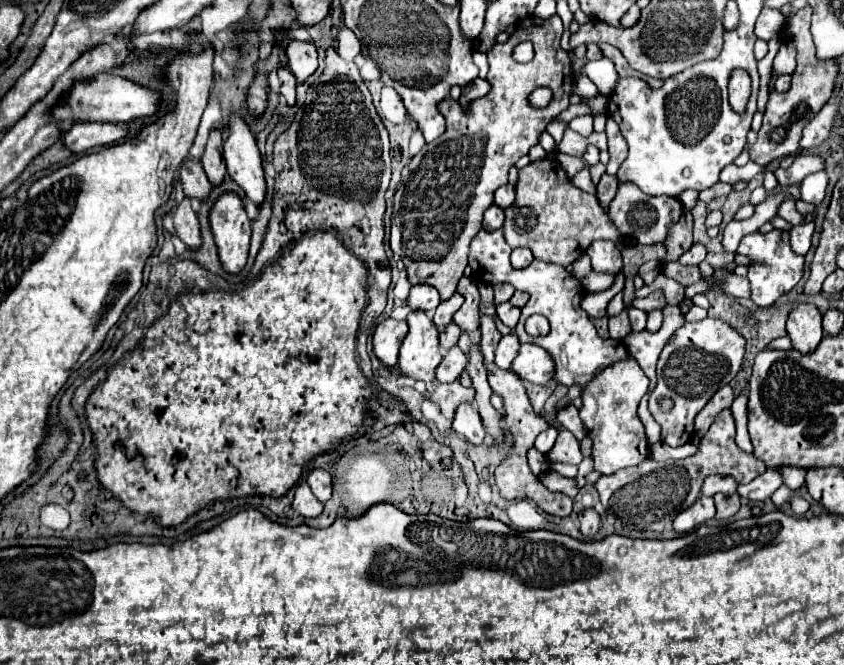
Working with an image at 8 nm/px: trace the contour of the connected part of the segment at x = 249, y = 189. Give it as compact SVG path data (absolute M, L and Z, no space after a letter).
M231 116L231 124L227 132L229 136L223 146L227 172L231 180L235 180L241 186L245 196L259 208L265 200L267 188L265 188L265 176L263 176L257 142L241 116Z

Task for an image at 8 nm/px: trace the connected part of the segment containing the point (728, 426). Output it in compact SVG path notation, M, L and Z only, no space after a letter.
M723 410L715 418L709 432L703 436L699 450L687 458L687 472L669 472L671 470L669 462L655 462L647 458L637 466L641 470L639 478L627 484L627 488L605 488L605 476L601 476L595 482L595 490L599 492L599 500L605 512L613 514L623 526L633 526L635 530L663 532L665 526L669 526L681 510L689 508L699 498L703 480L709 474L731 476L737 484L751 482L761 472L765 472L765 464L757 460L753 454L745 454L743 450L739 450L733 434L735 434L733 416L729 410Z

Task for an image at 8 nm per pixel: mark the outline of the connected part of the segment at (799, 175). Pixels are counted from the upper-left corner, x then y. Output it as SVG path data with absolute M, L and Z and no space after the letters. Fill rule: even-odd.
M799 154L795 158L795 162L791 164L791 168L783 170L783 168L777 168L775 170L775 176L779 180L779 184L787 186L787 184L795 184L795 182L801 182L805 176L813 174L813 172L819 172L825 168L825 158L821 156L807 156L807 154Z

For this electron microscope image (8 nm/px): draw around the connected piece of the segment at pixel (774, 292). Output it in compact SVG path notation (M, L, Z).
M771 230L769 234L753 232L741 240L737 254L745 254L753 260L753 264L749 266L747 278L751 284L751 300L759 308L769 308L781 294L789 292L803 276L805 260L803 260L803 256L799 256L791 250L789 232L783 232L783 230Z

